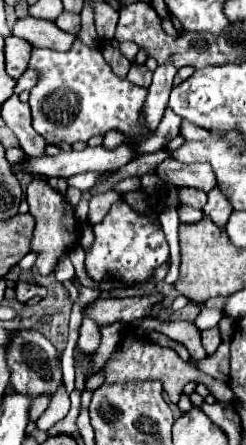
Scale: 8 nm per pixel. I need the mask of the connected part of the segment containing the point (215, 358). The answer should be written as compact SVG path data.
M222 342L217 351L212 355L209 355L206 359L195 362L189 359L190 363L194 363L196 367L202 370L204 373L225 382L229 379L229 365L230 360L230 343Z

